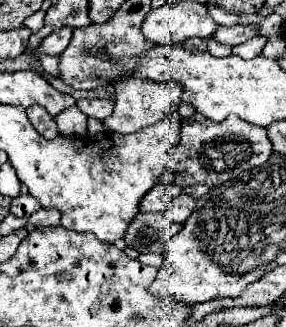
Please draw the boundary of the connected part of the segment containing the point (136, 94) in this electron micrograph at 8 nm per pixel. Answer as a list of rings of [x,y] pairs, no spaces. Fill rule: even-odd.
[[[129,79],[123,83],[115,85],[115,109],[113,113],[103,121],[105,129],[111,133],[135,133],[147,125],[157,123],[163,117],[169,117],[171,113],[177,111],[181,103],[181,93],[183,89],[177,83],[153,83],[153,81],[139,81],[139,79]]]

